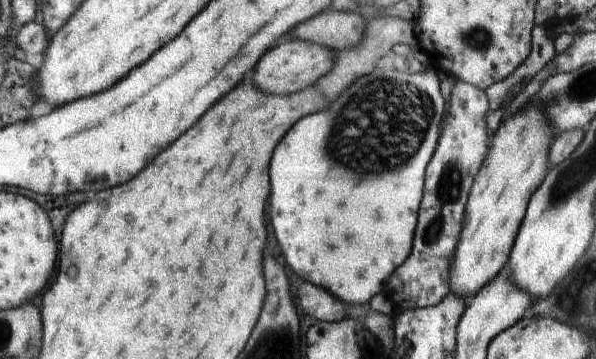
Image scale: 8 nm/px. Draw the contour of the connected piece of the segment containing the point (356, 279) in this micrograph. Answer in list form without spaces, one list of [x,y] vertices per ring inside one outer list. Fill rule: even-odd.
[[[426,66],[422,73],[410,74],[406,72],[401,72],[396,70],[395,68],[388,69],[384,71],[384,69],[380,69],[376,67],[372,69],[368,75],[364,75],[359,77],[351,83],[346,89],[343,89],[339,95],[333,97],[330,100],[330,105],[324,109],[324,111],[318,111],[318,113],[314,113],[314,115],[308,115],[308,117],[304,117],[304,119],[300,119],[286,135],[284,135],[284,139],[278,143],[278,147],[276,147],[276,151],[274,151],[274,155],[272,155],[272,165],[270,165],[270,217],[278,217],[278,219],[274,219],[272,221],[272,225],[274,225],[274,231],[278,233],[278,237],[284,237],[286,241],[284,241],[284,245],[286,245],[286,249],[284,249],[284,255],[286,255],[286,261],[288,261],[288,265],[292,267],[292,271],[298,275],[298,277],[302,277],[304,281],[310,281],[310,283],[314,283],[314,285],[318,285],[318,287],[322,287],[322,289],[326,289],[328,293],[332,293],[336,299],[340,299],[340,301],[344,301],[344,303],[350,305],[360,305],[360,303],[370,302],[370,299],[374,297],[374,295],[378,295],[384,291],[385,283],[388,281],[390,275],[394,273],[408,259],[410,255],[410,251],[413,246],[414,239],[414,230],[417,226],[417,217],[419,211],[419,205],[423,196],[423,187],[425,180],[425,173],[428,167],[428,163],[430,159],[432,159],[432,155],[434,155],[434,151],[436,151],[436,147],[438,147],[438,139],[440,139],[440,131],[441,124],[443,119],[445,118],[445,114],[447,113],[447,101],[445,97],[442,97],[442,91],[440,91],[440,81],[438,81],[438,75],[436,75],[436,69],[433,66]]]

